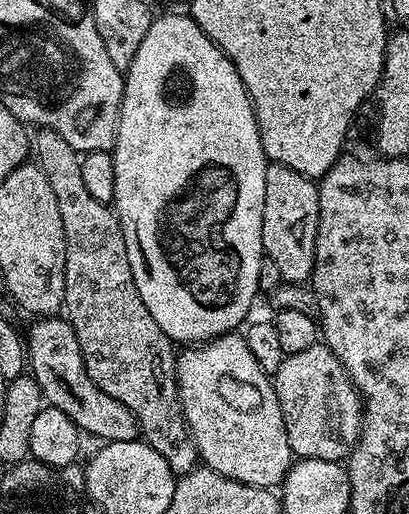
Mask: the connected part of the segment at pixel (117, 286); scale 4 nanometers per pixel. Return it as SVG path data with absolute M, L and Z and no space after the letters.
M40 127L35 133L31 138L34 161L40 166L51 189L54 190L54 199L62 215L62 231L66 234L63 312L67 321L74 327L74 335L78 335L78 347L86 371L98 388L106 391L106 395L110 395L110 399L118 399L118 403L130 407L134 419L140 425L142 440L166 459L176 475L189 473L191 469L197 468L198 458L196 445L192 442L192 435L188 432L188 424L182 411L180 392L176 386L178 353L173 341L162 331L162 327L154 323L154 315L146 311L146 303L142 303L138 287L134 287L134 275L130 271L126 239L122 235L120 221L105 202L90 195L86 182L82 179L81 154L77 153L74 147L70 147L70 143L62 139L62 135L54 131Z

